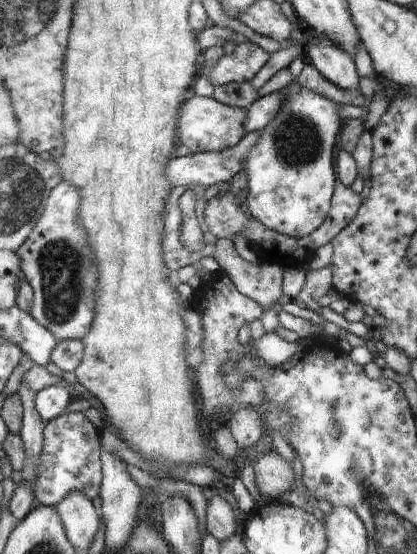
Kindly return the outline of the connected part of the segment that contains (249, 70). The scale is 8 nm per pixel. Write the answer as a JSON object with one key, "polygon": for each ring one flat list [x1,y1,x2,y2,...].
{"polygon":[[250,41,237,44,231,55,224,55,218,64,210,71,201,67,201,77,208,79,214,86,217,84,228,84,231,82,250,82,257,75,257,72,267,63,269,54,260,46]]}

